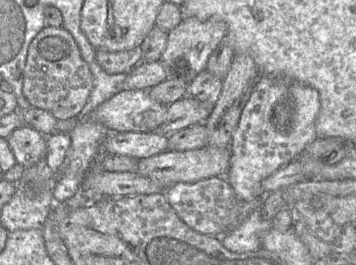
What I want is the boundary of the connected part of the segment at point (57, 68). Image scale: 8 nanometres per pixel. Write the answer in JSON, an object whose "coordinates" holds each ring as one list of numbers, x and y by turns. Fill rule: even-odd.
{"coordinates":[[45,26,30,43,24,68,23,94,32,107,44,109,59,121,77,119,92,88,92,74,71,33,64,27]]}

